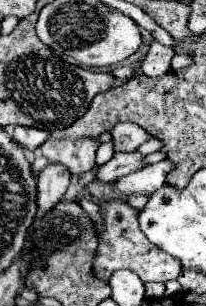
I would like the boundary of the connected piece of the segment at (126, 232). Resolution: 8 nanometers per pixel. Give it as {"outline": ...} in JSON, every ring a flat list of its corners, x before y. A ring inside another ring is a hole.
{"outline":[[111,198,111,200,99,200,99,214,101,214,101,222,95,224,95,232,97,232,97,240,99,240,99,246,97,246,97,254,95,254,95,266,93,266,93,272,95,276,109,284,109,278,115,270,121,270,121,268,129,268,129,270,135,270,135,274,143,280,143,282,167,282,171,278,177,278,179,272,181,272,181,266,179,266,179,260,177,258,171,258,167,252,159,250,157,246,153,246,145,234,141,232,139,228,139,214,141,210,135,210,133,206,129,206,125,200,117,200,117,198]]}

